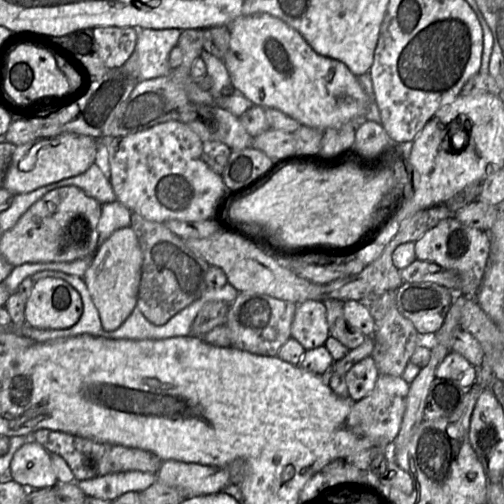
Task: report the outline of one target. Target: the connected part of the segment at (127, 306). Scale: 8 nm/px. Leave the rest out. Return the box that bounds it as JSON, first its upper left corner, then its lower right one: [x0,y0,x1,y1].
[84,230,142,331]

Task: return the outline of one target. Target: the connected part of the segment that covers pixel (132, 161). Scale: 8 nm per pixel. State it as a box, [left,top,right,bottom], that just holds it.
[108,121,227,223]

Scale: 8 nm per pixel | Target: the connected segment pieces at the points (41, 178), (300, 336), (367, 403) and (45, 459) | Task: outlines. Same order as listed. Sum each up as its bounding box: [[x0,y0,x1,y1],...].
[[3,133,97,196],[291,300,330,351],[347,374,410,445],[10,439,58,489]]

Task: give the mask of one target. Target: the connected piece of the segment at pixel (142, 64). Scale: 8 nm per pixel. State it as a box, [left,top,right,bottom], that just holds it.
[133,29,181,81]

